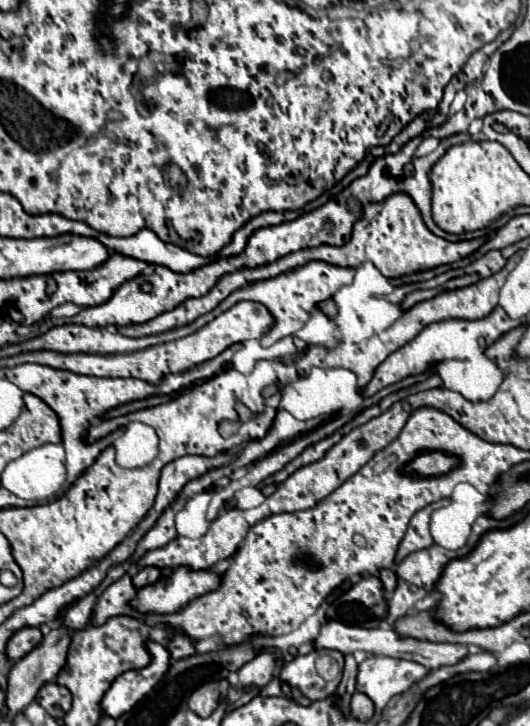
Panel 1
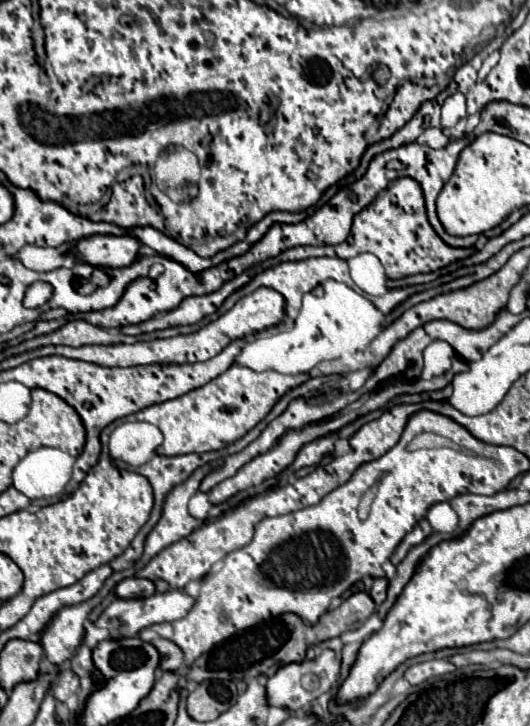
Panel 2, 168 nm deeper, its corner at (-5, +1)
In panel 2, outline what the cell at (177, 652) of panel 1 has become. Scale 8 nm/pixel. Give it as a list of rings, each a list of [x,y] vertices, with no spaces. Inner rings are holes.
[[[154,638],[152,646],[156,646],[160,654],[160,668],[166,672],[176,672],[176,666],[180,666],[184,658],[182,650],[174,642],[164,640],[164,638]]]

